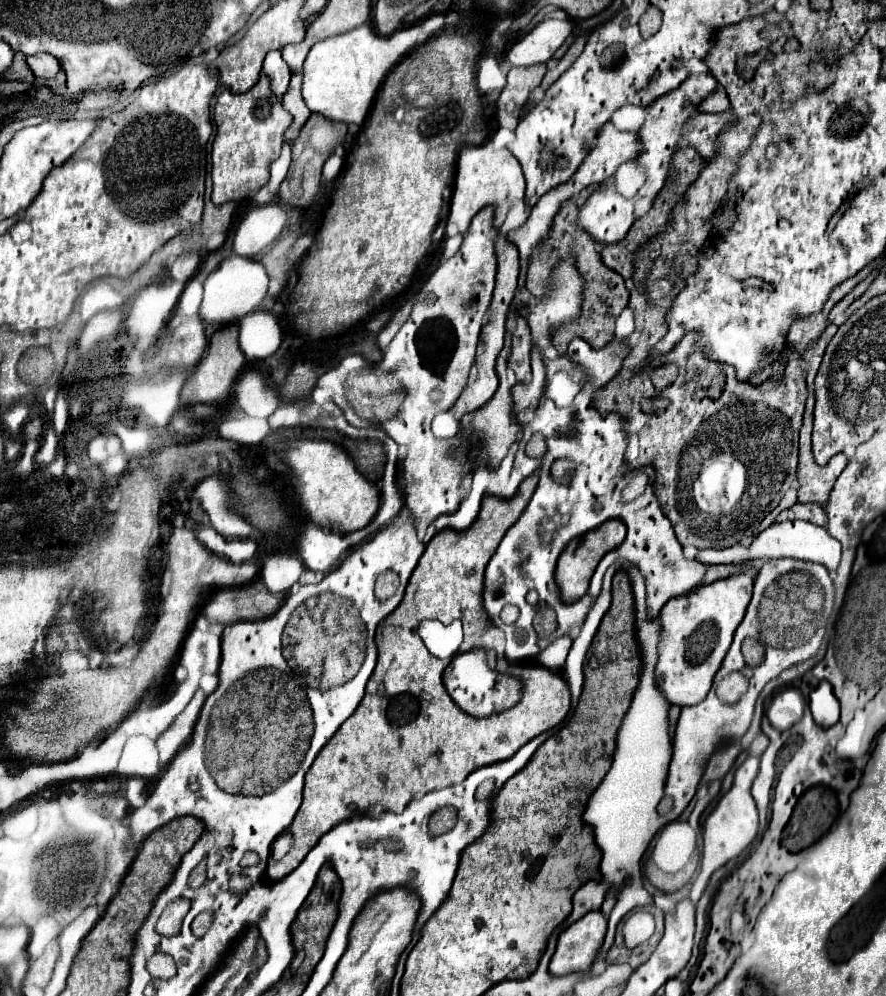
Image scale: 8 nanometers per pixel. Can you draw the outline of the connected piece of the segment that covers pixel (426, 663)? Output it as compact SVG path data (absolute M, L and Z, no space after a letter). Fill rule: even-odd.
M537 473L527 477L521 487L517 489L515 497L503 501L497 497L487 497L483 499L479 519L475 521L475 527L471 531L465 531L463 535L455 535L455 531L441 531L435 535L429 545L425 547L423 557L419 559L407 589L405 597L399 603L399 607L379 625L379 631L375 635L375 645L377 645L377 665L375 671L367 683L365 697L361 699L359 707L355 713L337 729L337 733L329 739L327 747L319 751L315 757L311 769L305 775L305 789L303 789L303 803L289 825L289 833L293 835L291 849L289 853L281 859L269 859L267 865L267 875L273 881L281 881L287 877L293 869L301 865L301 861L307 857L307 853L319 843L319 839L331 831L335 825L341 821L361 817L379 811L393 811L401 813L409 801L419 799L427 795L429 791L441 789L441 787L451 787L457 783L463 783L463 779L473 773L477 767L487 767L493 763L501 763L511 759L525 743L531 739L539 737L541 733L553 729L559 725L571 703L571 695L567 691L567 683L557 671L549 671L545 667L533 665L533 663L507 663L501 653L499 657L499 671L505 669L503 673L509 673L517 677L523 683L523 695L517 705L513 705L507 711L501 711L497 715L489 717L471 717L465 711L461 711L455 701L449 697L449 693L443 687L443 671L447 667L447 661L435 659L427 647L423 645L421 637L417 635L417 627L423 619L461 619L465 627L465 641L461 645L461 651L471 651L477 647L487 647L493 651L503 651L501 637L503 633L497 627L491 627L487 623L487 617L483 615L483 605L481 605L481 591L483 591L483 573L487 567L487 559L495 553L495 547L507 533L507 529L521 517L523 509L527 507L533 491L537 485Z

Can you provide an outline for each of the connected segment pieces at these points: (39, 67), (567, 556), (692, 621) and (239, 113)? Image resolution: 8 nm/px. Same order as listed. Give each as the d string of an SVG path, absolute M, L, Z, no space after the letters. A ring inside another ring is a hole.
M37 53L37 55L27 57L27 65L35 77L45 77L45 79L55 77L57 71L61 69L59 61L49 53Z
M613 519L613 521L607 521L607 523L599 525L595 531L589 531L583 537L571 541L571 545L559 557L557 571L555 571L555 581L557 581L559 595L561 595L563 603L573 603L573 601L581 599L587 593L589 581L591 581L591 575L593 575L595 567L599 565L603 555L617 549L623 543L623 539L625 539L625 525L617 519Z
M755 571L731 575L729 579L699 587L689 595L671 599L671 603L667 603L659 613L661 633L657 645L655 681L671 705L697 705L707 697L713 677L731 647L733 633L743 621L753 581Z
M259 77L257 85L247 93L231 93L225 89L215 103L213 119L217 135L213 141L213 203L221 205L227 201L241 201L253 197L269 179L269 165L279 157L283 145L283 133L293 123L293 115L285 111L281 99L271 91L269 79Z

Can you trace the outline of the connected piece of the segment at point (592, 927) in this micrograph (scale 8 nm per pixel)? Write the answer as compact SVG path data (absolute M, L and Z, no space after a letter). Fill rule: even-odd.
M591 911L569 925L557 941L557 951L549 963L549 973L563 977L577 971L589 971L603 945L607 917L601 911Z

